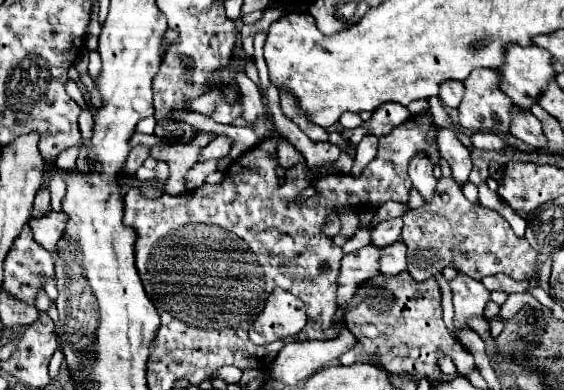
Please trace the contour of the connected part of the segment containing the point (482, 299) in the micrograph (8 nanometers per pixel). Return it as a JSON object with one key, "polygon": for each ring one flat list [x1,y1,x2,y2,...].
{"polygon":[[457,270,457,276,453,280,449,280,451,292,453,292,453,306,455,306,455,330,453,334,459,336,459,326,467,326,467,318,469,316,483,316,483,308,489,302,489,290,461,274,461,270]]}

